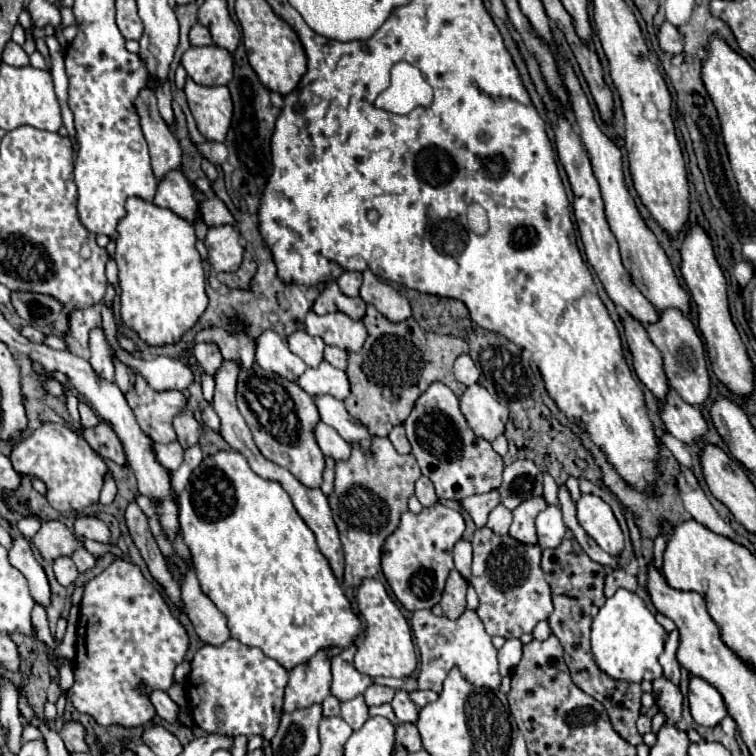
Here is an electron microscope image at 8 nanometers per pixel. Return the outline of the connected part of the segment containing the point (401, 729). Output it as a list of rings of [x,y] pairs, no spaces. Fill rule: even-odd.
[[[398,723],[396,725],[396,741],[402,743],[410,753],[422,749],[422,739],[414,723]]]

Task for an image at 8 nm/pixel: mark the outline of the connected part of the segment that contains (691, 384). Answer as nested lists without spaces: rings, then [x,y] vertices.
[[[664,309],[658,311],[658,321],[644,325],[648,331],[648,337],[662,353],[664,359],[664,373],[668,377],[668,383],[672,389],[678,391],[678,395],[690,403],[690,405],[702,405],[708,399],[710,393],[710,379],[706,371],[706,357],[704,357],[704,345],[690,323],[688,317],[682,315],[680,309]]]

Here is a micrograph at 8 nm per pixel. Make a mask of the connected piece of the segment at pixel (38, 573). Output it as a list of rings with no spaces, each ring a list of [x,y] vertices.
[[[8,525],[8,531],[12,535],[12,547],[8,549],[10,563],[26,577],[26,581],[30,585],[32,597],[38,603],[42,603],[44,607],[48,607],[48,603],[50,603],[50,585],[48,585],[48,579],[46,579],[44,569],[34,559],[28,539],[24,539],[14,525]]]

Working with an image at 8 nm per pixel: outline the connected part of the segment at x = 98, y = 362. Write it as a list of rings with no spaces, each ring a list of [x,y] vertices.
[[[94,329],[90,333],[90,365],[102,379],[114,383],[114,365],[112,365],[112,351],[104,339],[102,329]]]

